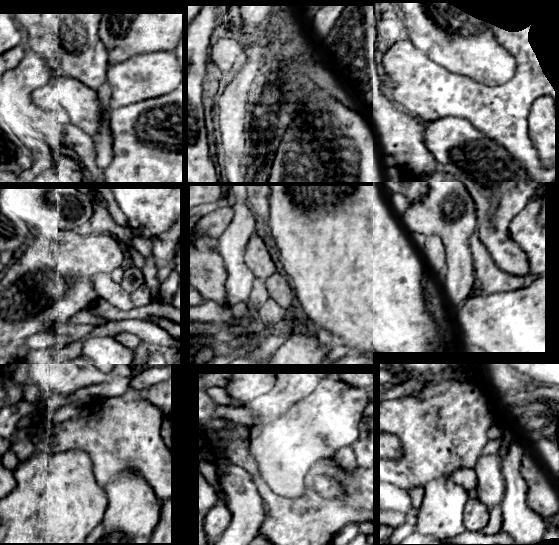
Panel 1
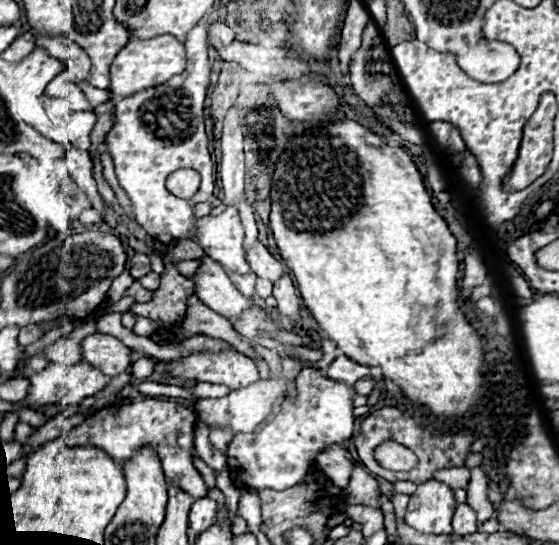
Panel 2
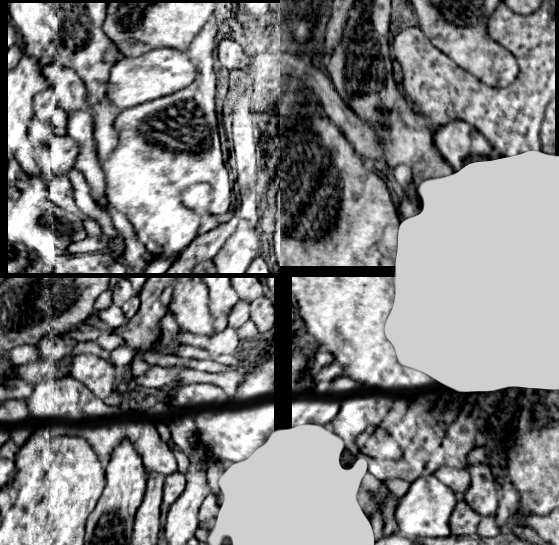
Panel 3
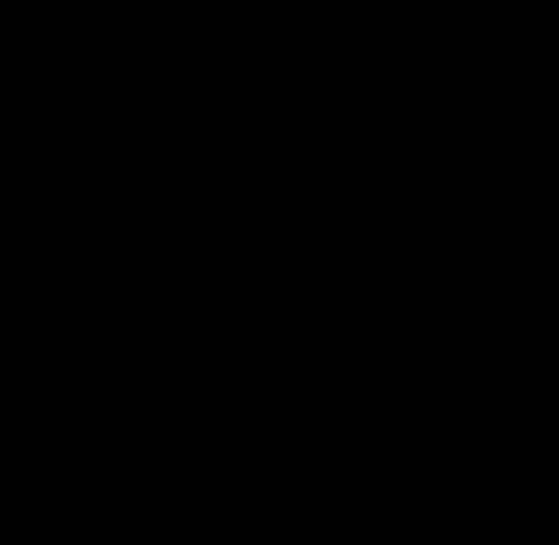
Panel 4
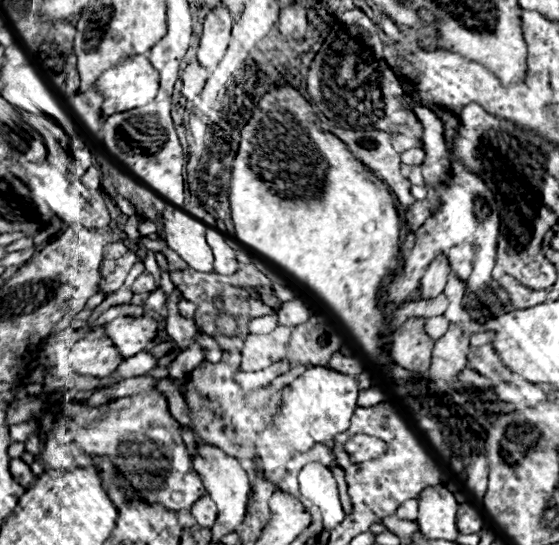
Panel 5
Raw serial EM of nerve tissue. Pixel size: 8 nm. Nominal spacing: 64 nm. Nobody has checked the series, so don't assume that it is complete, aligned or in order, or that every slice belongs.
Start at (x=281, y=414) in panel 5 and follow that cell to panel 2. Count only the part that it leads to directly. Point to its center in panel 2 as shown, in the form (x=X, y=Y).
(x=276, y=458)

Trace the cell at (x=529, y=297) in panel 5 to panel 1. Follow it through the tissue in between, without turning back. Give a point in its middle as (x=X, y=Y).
(x=495, y=282)

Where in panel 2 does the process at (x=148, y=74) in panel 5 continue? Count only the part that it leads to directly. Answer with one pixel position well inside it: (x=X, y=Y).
(x=142, y=65)

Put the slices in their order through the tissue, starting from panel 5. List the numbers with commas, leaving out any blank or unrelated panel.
5, 1, 3, 2

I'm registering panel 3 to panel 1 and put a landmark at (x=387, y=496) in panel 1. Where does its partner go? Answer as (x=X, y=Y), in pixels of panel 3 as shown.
(x=369, y=490)

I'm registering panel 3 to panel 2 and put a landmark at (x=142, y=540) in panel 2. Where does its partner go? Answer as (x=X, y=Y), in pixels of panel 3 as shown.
(x=121, y=522)

